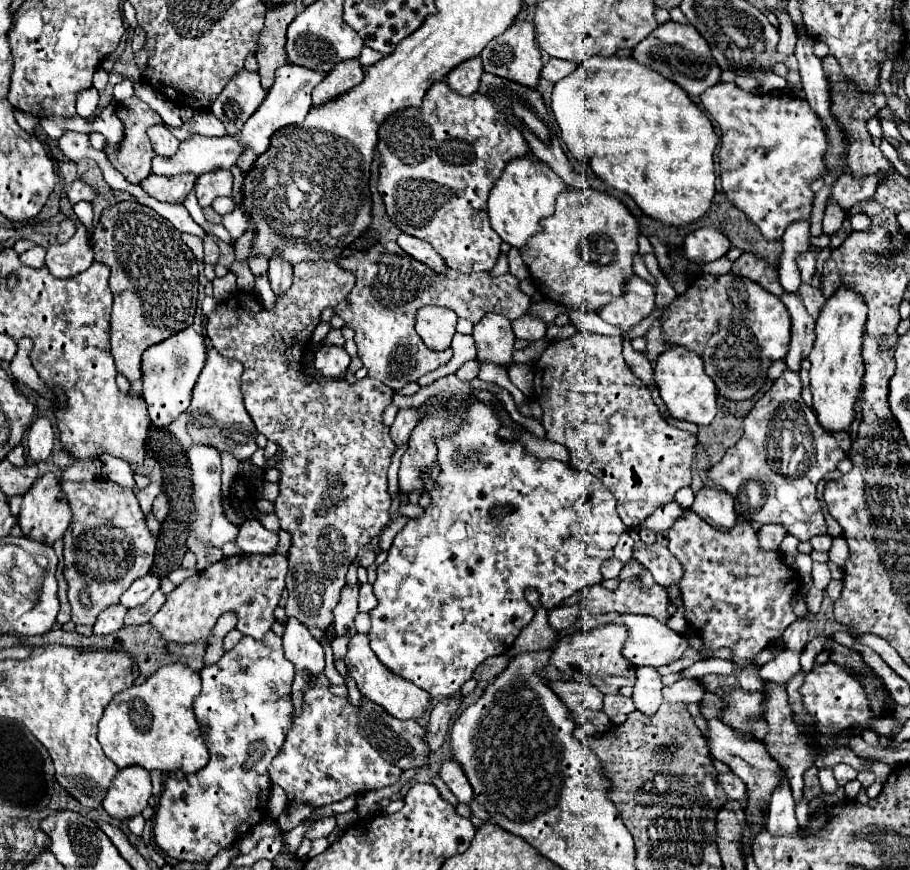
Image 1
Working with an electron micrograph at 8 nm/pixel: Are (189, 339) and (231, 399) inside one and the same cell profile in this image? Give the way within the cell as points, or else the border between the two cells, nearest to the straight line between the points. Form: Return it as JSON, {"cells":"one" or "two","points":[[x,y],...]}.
{"cells":"two","points":[[187,412],[194,386],[197,384],[197,379],[208,359],[209,345]]}

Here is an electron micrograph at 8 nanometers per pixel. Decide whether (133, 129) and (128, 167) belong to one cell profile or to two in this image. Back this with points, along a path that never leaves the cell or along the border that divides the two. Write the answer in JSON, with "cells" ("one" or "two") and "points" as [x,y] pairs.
{"cells":"one","points":[[128,148]]}

